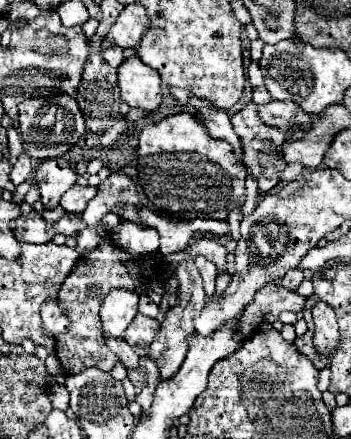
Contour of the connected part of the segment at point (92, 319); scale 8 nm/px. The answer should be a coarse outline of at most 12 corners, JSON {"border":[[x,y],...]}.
{"border":[[103,242],[61,284],[71,328],[55,336],[65,374],[109,372],[117,360],[99,332],[113,288],[135,290],[131,256]]}

